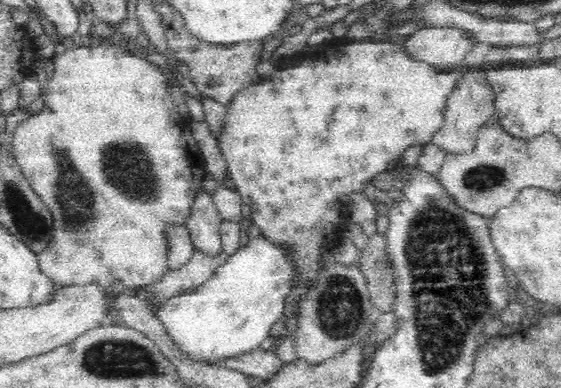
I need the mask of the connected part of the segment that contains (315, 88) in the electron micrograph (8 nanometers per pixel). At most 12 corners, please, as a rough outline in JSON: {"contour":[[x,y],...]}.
{"contour":[[338,44],[227,105],[217,137],[299,319],[337,205],[444,121],[464,66]]}

